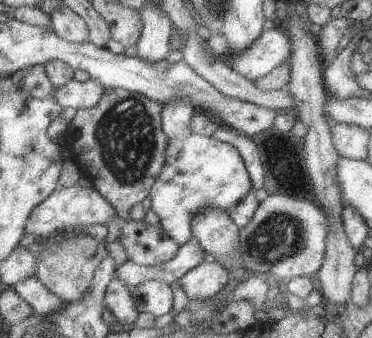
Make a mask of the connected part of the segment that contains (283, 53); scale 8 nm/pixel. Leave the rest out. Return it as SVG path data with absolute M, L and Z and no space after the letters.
M278 27L268 29L250 49L228 58L238 73L256 82L293 58L291 34Z

